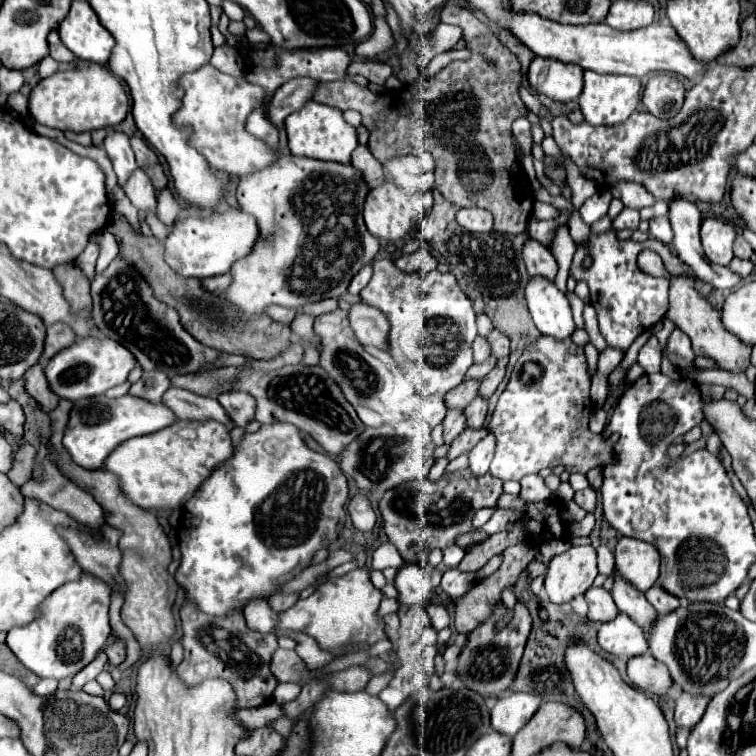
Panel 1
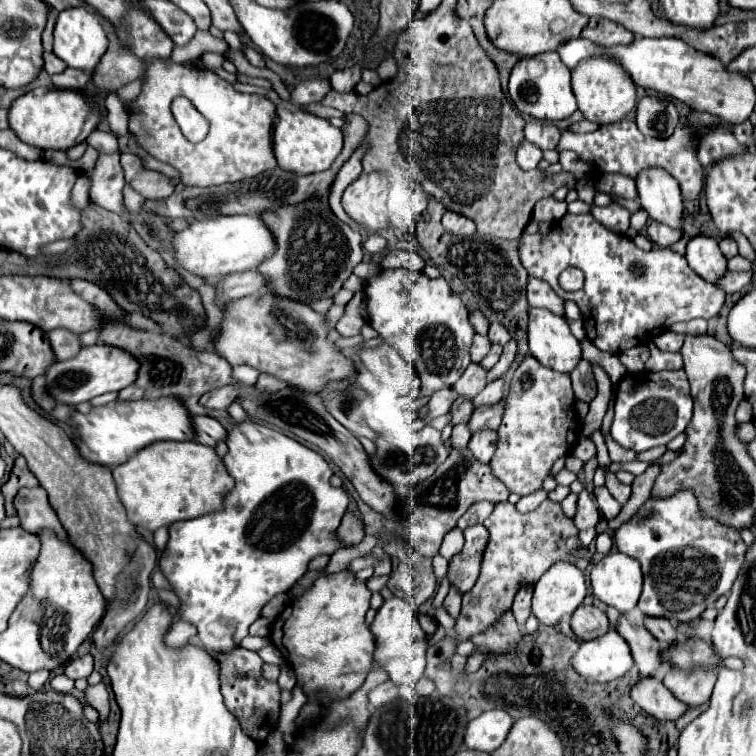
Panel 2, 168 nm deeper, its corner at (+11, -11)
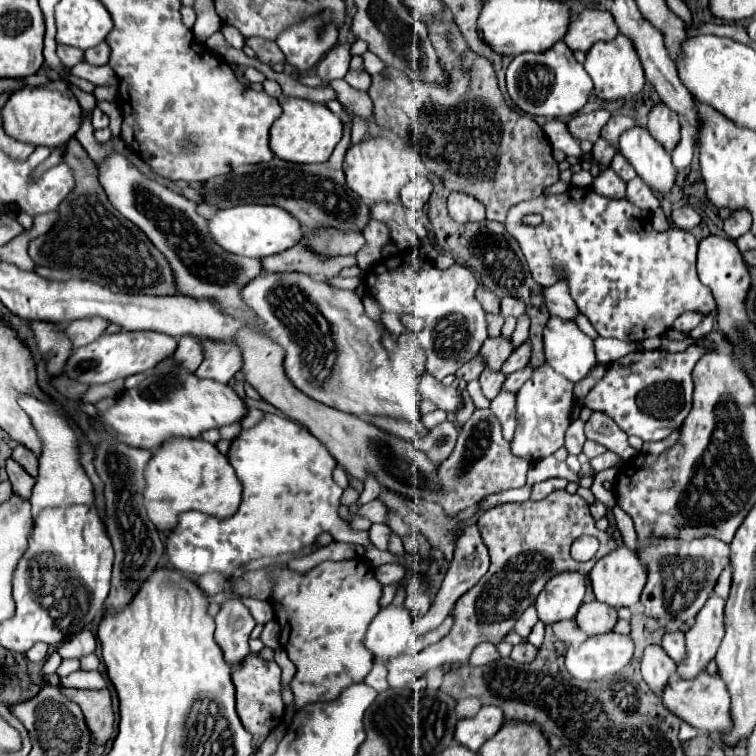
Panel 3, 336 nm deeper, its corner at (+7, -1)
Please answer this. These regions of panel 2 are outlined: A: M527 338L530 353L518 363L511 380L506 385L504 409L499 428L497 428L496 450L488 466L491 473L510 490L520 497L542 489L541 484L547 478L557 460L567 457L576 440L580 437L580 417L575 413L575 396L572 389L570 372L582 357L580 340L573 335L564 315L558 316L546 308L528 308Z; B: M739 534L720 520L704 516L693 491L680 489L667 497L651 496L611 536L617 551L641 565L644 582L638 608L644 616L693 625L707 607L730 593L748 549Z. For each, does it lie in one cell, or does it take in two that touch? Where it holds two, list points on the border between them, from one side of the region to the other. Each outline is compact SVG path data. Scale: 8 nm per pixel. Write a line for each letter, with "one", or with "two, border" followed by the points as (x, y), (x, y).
A: two, border (529, 353), (545, 366), (553, 370), (569, 373)
B: one

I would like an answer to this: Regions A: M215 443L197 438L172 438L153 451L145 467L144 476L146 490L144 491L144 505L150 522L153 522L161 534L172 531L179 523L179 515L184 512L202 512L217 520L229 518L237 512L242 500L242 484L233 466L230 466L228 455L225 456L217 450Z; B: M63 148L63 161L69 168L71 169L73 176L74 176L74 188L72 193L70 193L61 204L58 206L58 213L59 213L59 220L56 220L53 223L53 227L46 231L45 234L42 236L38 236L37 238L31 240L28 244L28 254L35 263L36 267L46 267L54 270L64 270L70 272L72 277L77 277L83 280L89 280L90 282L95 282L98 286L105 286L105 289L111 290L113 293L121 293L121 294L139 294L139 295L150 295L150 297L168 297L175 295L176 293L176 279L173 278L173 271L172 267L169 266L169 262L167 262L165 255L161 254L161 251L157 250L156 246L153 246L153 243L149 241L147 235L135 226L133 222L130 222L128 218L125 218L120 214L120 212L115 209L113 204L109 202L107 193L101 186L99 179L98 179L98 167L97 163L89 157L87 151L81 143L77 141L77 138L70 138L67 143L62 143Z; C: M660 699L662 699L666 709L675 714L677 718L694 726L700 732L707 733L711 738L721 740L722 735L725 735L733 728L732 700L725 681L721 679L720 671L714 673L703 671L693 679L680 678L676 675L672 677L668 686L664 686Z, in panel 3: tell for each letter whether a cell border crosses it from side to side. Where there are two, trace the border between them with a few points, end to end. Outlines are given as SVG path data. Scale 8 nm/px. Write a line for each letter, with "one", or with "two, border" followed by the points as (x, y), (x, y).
A: one
B: one
C: one

